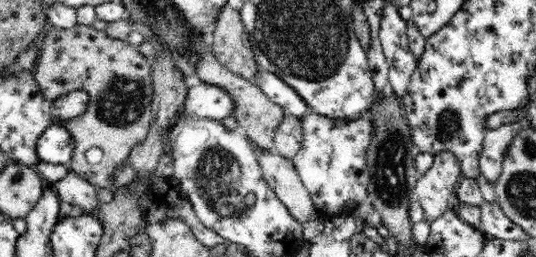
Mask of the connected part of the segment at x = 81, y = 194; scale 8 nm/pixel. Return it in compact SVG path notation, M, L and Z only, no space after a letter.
M70 171L62 180L58 180L51 186L61 202L79 206L82 213L96 212L101 204L98 201L98 188L74 172Z

